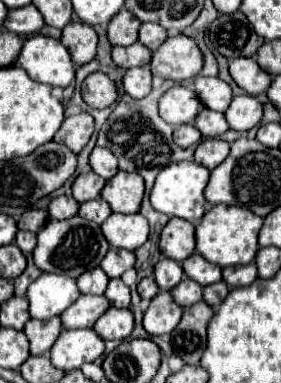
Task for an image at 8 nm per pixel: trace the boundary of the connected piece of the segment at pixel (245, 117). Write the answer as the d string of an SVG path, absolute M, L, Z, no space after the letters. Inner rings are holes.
M251 95L233 97L227 113L227 123L235 131L249 131L251 127L259 125L263 119L263 105Z

